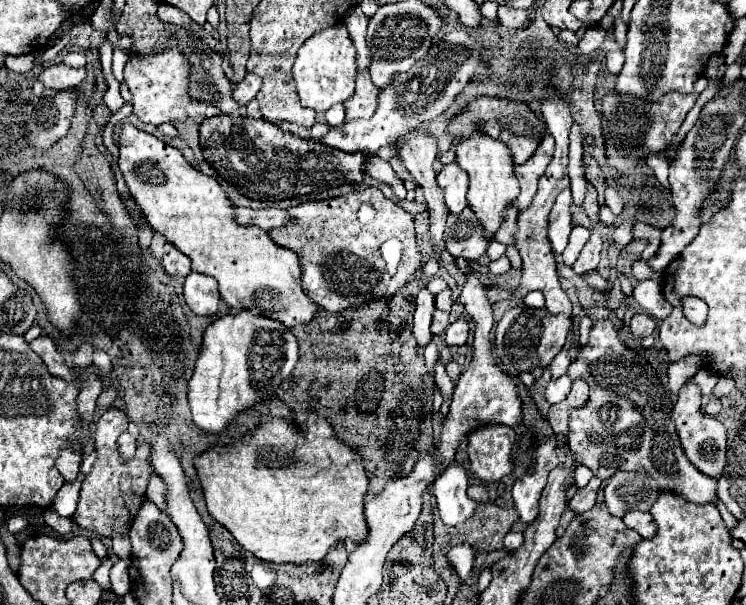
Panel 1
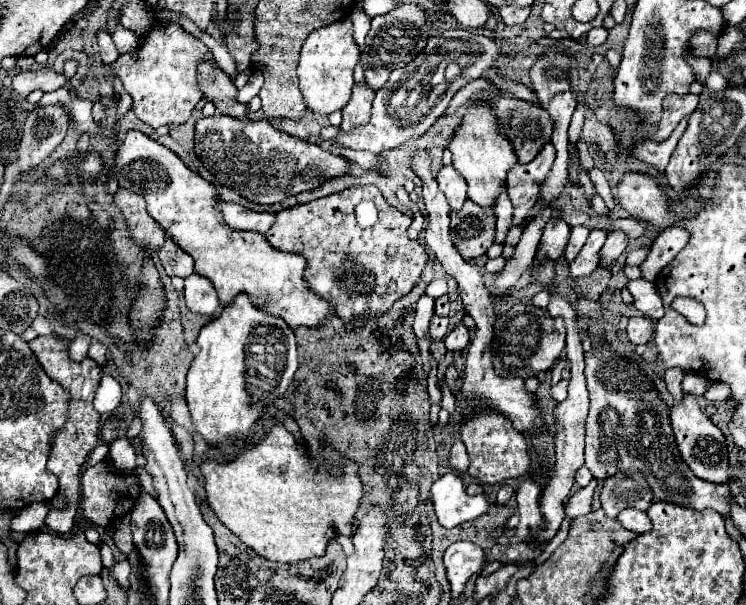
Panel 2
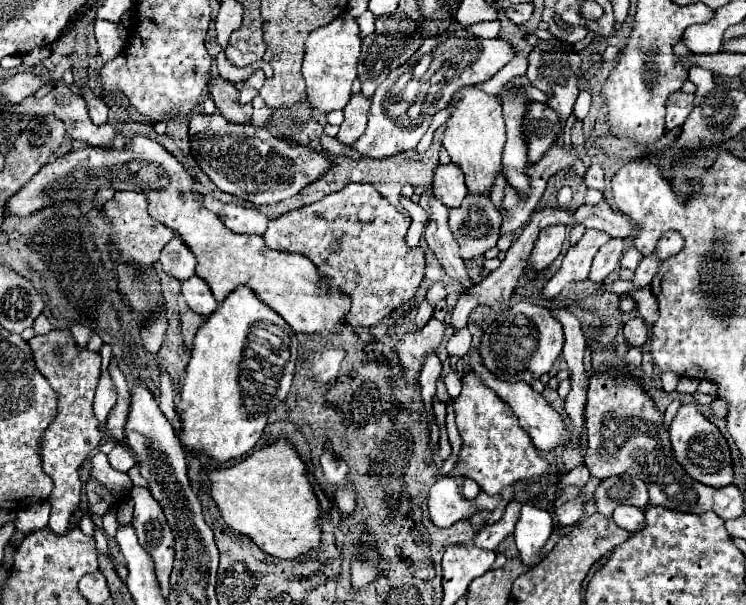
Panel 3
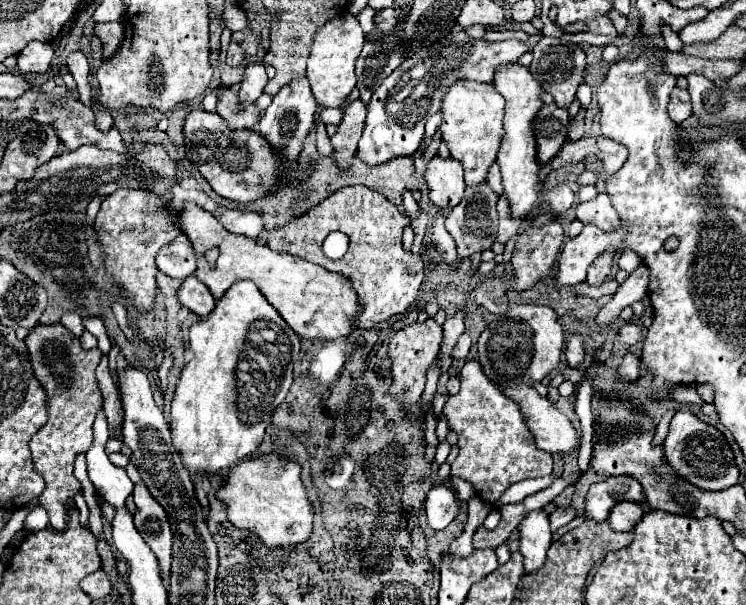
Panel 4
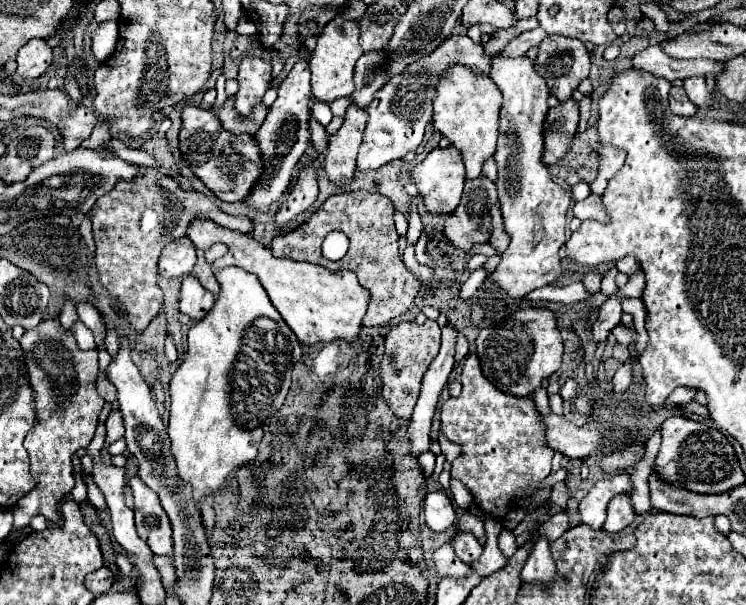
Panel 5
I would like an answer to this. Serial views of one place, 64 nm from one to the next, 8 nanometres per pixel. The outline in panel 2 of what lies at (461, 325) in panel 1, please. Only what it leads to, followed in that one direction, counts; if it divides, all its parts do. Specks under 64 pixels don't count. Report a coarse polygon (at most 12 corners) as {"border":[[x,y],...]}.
{"border":[[464,324],[444,338],[448,350],[468,348],[470,332]]}

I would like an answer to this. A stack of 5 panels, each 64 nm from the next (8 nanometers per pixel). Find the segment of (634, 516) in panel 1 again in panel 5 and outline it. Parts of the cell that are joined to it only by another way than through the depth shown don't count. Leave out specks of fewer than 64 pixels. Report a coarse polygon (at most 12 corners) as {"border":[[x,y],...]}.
{"border":[[614,496],[608,504],[604,530],[616,534],[634,516],[630,498]]}

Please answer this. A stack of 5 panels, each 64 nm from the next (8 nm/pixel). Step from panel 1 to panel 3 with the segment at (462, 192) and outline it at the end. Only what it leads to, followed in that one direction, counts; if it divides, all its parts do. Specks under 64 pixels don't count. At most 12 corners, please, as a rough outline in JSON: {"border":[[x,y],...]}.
{"border":[[438,164],[434,196],[448,208],[466,196],[464,174],[456,164]]}

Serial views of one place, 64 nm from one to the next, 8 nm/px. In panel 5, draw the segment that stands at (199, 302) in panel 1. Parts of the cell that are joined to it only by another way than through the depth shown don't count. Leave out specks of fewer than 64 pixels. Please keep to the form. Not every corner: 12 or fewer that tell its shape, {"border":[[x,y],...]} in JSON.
{"border":[[186,276],[180,312],[198,322],[214,306],[214,294]]}

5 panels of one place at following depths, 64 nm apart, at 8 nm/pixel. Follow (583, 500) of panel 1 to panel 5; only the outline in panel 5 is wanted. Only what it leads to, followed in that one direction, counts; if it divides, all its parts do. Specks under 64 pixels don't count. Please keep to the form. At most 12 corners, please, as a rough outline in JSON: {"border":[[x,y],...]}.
{"border":[[554,514],[542,524],[538,536],[548,542],[568,530],[568,514]]}

